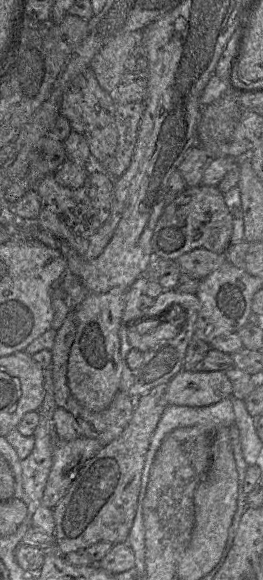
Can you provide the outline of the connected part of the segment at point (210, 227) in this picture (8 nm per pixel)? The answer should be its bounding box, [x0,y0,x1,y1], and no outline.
[151,184,233,260]

